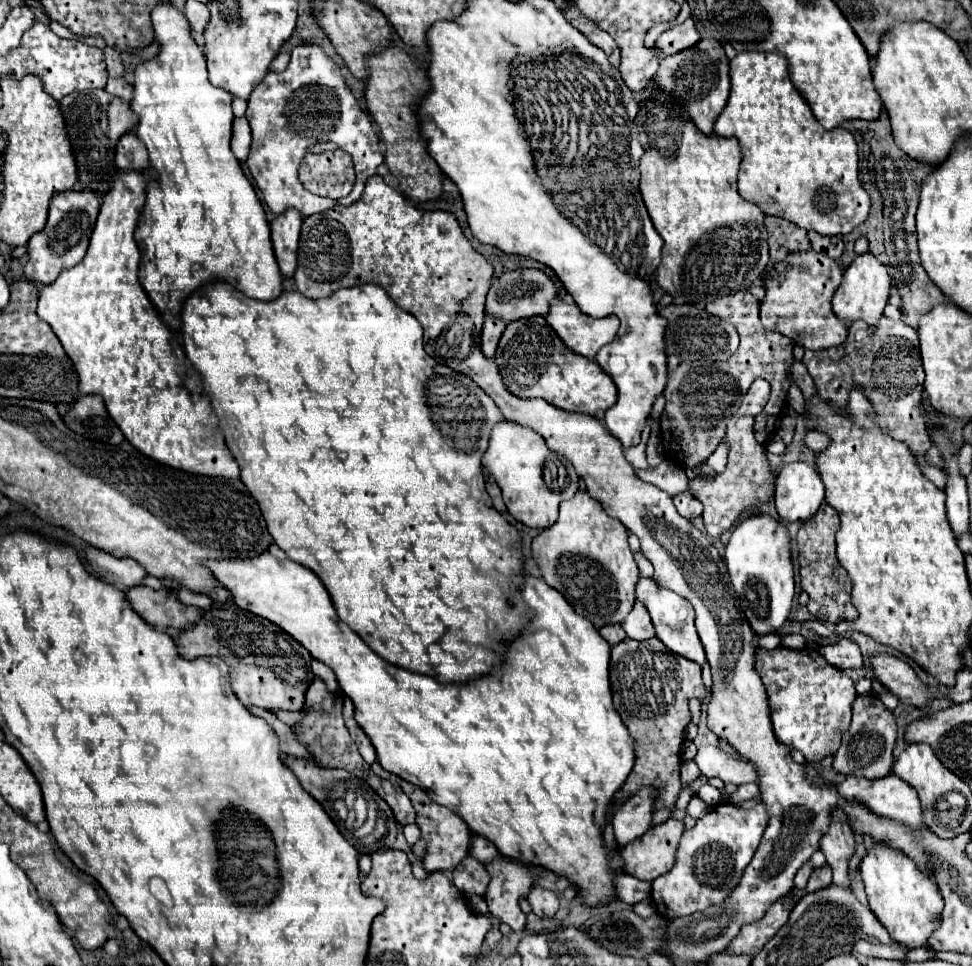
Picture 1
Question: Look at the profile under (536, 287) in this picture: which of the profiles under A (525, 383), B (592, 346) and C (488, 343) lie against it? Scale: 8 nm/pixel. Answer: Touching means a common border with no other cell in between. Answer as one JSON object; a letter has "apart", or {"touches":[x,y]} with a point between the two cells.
{"A":{"touches":[525,317]},"B":{"touches":[549,305]},"C":{"touches":[497,316]}}

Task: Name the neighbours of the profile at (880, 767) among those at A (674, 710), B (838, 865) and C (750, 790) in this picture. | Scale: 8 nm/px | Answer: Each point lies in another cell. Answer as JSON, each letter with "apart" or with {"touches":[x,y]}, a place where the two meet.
{"A":"apart","B":"apart","C":"apart"}

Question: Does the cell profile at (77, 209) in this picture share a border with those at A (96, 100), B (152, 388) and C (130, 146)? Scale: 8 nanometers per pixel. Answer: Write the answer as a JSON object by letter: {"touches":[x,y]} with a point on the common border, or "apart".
{"A":{"touches":[90,190]},"B":{"touches":[83,255]},"C":"apart"}

